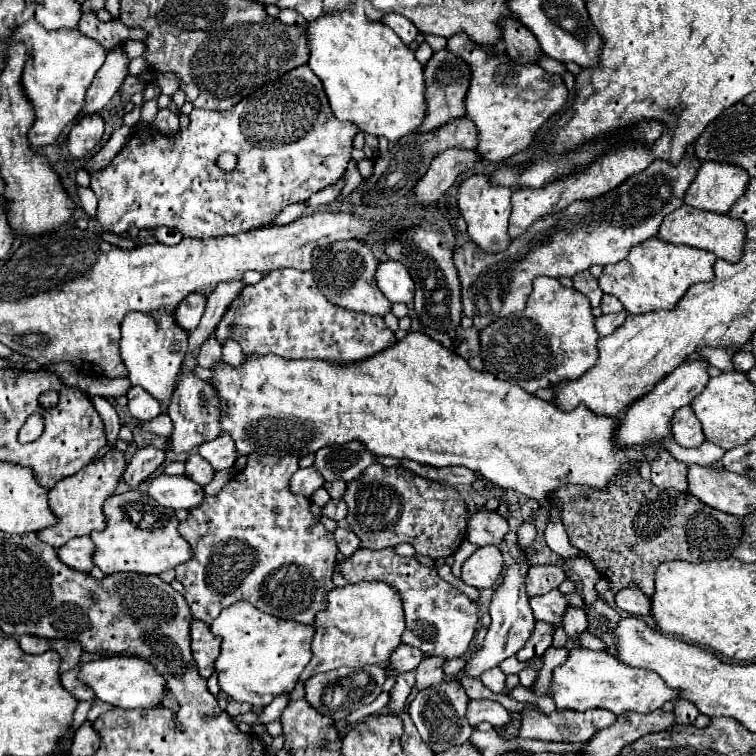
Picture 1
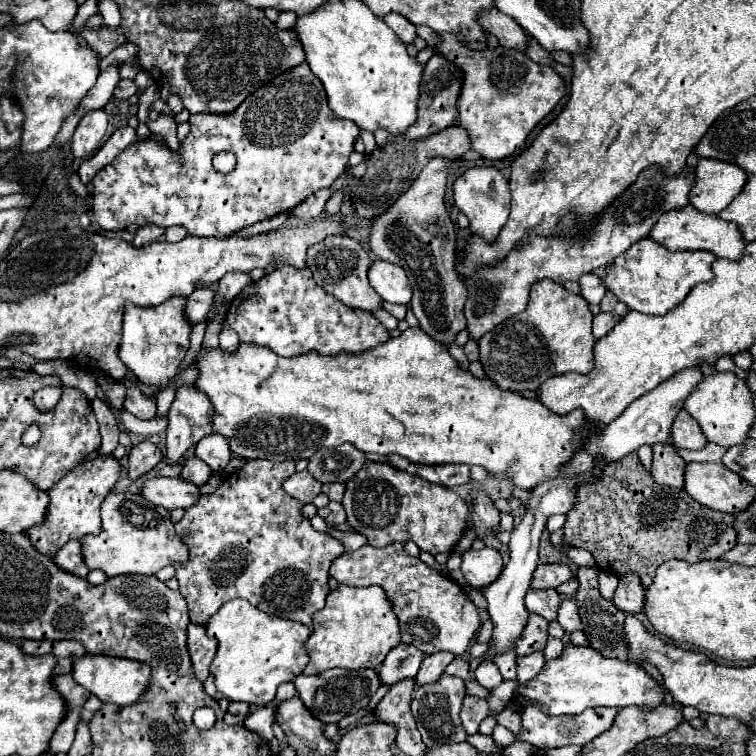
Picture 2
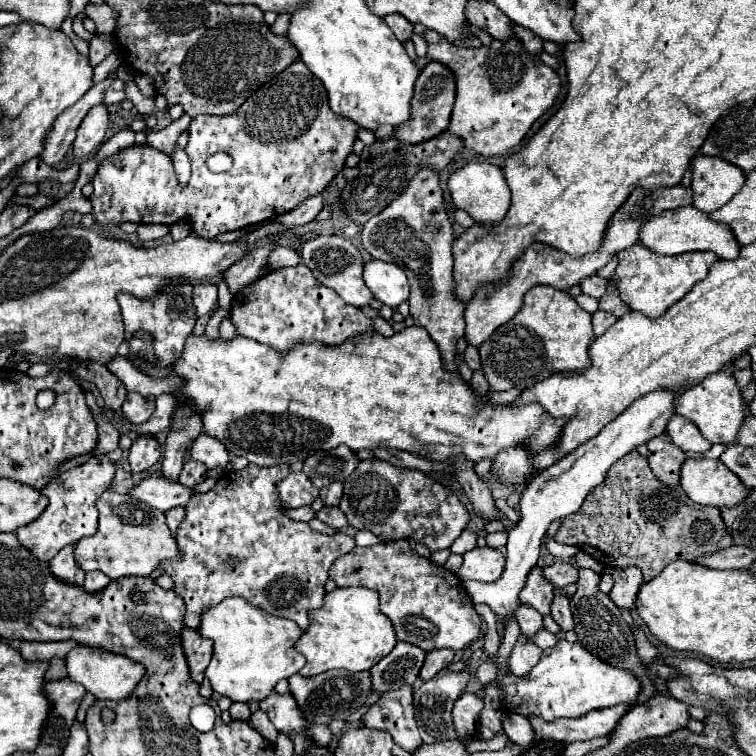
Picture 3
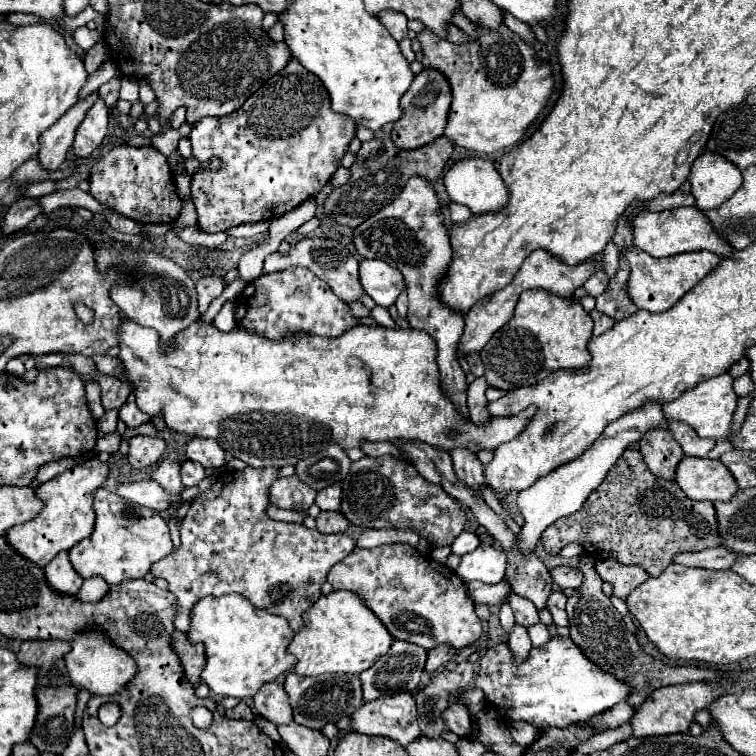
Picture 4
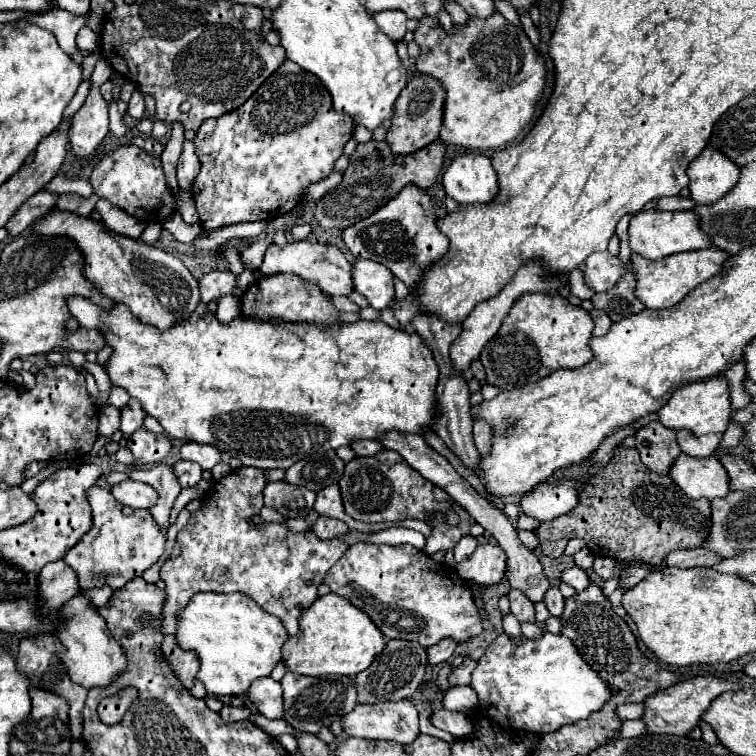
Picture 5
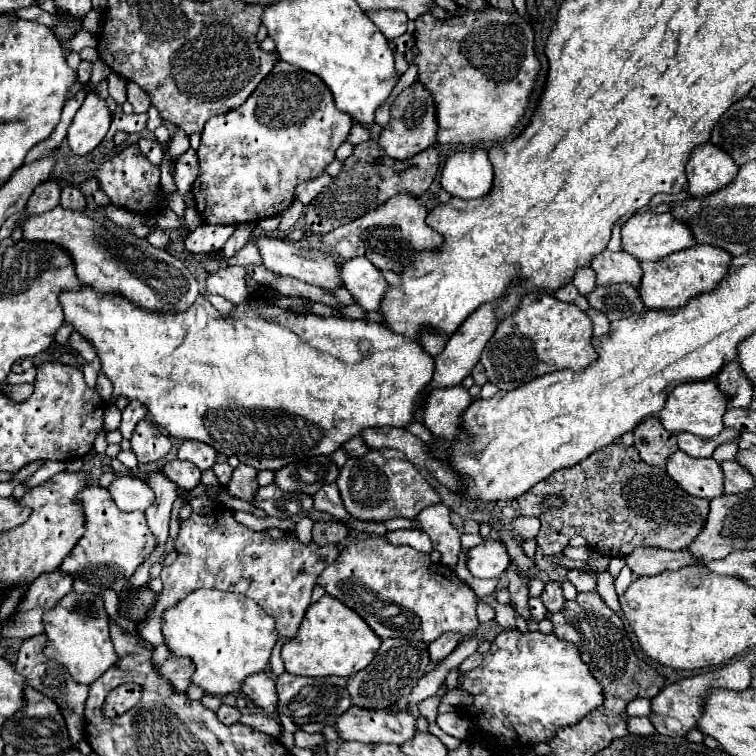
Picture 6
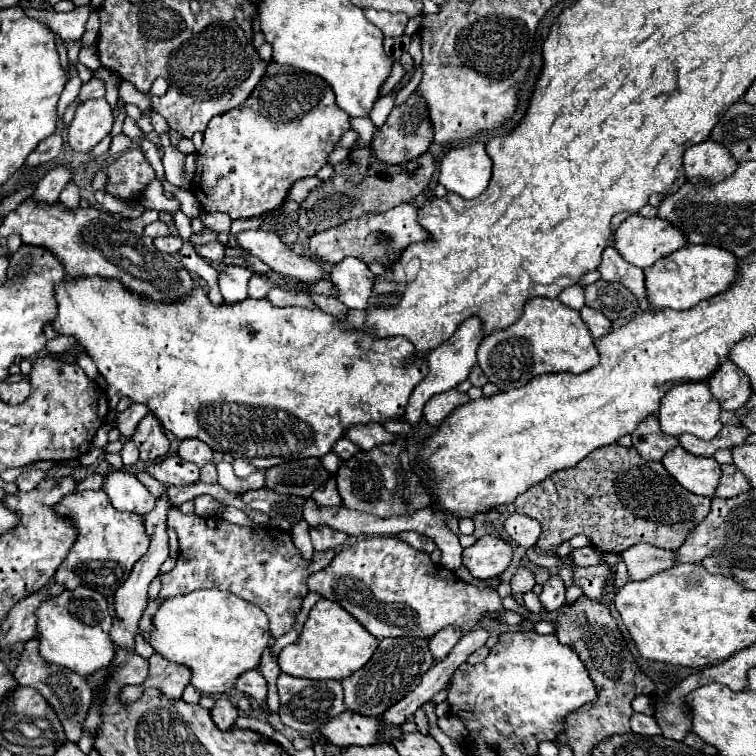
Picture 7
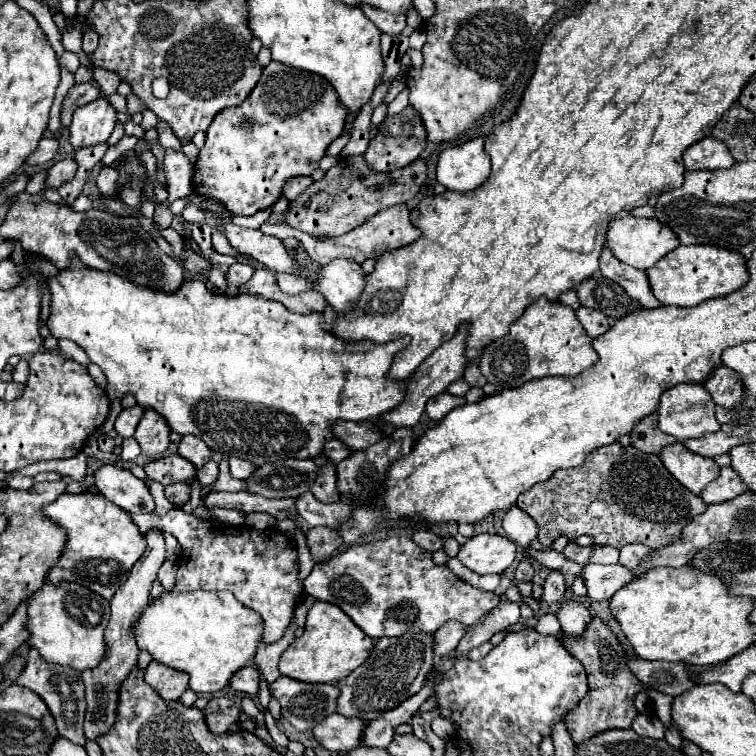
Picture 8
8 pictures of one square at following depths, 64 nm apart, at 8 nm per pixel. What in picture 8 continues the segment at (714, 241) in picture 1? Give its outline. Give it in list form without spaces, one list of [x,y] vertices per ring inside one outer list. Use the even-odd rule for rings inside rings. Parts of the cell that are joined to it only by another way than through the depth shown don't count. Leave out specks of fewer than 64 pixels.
[[[624,216],[618,220],[610,222],[608,236],[606,236],[606,246],[616,254],[618,260],[624,264],[630,264],[638,270],[648,270],[652,264],[656,264],[662,256],[672,252],[674,248],[680,246],[680,240],[668,226],[662,226],[656,222],[656,218],[636,218],[636,216]]]

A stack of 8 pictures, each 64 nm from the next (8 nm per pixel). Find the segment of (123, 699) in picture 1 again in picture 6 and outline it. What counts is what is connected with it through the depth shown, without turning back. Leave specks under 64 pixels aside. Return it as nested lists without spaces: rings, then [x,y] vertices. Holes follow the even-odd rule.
[[[66,594],[54,610],[44,614],[44,628],[48,634],[46,652],[64,664],[78,684],[94,684],[120,658],[112,646],[108,632],[108,614],[98,594]]]

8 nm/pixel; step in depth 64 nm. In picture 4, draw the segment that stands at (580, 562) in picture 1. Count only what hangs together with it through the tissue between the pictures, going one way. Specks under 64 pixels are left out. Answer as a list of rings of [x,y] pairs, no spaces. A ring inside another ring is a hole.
[[[582,562],[578,568],[584,574],[584,582],[568,598],[568,604],[566,604],[566,612],[568,612],[568,618],[570,618],[570,638],[602,670],[606,670],[606,672],[614,674],[616,678],[620,678],[620,680],[624,680],[624,682],[634,686],[634,692],[628,698],[630,706],[634,706],[634,708],[642,706],[642,702],[646,702],[646,698],[656,688],[672,686],[672,684],[684,684],[684,682],[698,682],[698,680],[704,680],[706,676],[714,674],[714,670],[708,670],[708,668],[670,666],[670,664],[664,664],[664,662],[648,656],[638,646],[638,640],[634,638],[634,634],[626,628],[624,618],[612,606],[610,598],[602,592],[602,578],[594,570],[594,566]]]

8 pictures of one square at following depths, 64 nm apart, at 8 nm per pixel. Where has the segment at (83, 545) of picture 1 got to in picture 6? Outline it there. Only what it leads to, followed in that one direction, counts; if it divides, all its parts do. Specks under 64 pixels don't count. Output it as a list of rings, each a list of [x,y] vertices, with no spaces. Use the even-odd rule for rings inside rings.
[[[60,568],[54,572],[40,574],[30,590],[26,592],[24,602],[18,606],[16,616],[4,624],[2,634],[8,638],[32,638],[36,634],[44,634],[42,616],[46,610],[52,610],[74,586],[74,578],[64,574]]]

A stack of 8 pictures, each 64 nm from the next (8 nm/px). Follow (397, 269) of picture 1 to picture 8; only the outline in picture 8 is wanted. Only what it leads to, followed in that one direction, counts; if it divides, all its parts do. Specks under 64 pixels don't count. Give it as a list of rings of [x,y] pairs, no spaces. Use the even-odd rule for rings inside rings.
[[[336,260],[324,266],[318,274],[316,290],[324,294],[326,302],[338,310],[346,312],[356,308],[362,292],[366,288],[366,272],[358,262],[352,260]]]

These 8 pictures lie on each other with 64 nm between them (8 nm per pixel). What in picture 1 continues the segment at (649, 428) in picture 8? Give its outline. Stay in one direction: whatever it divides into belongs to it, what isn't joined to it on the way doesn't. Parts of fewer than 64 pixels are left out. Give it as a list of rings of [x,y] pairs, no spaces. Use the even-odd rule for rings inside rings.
[[[660,450],[658,458],[652,462],[652,484],[660,490],[674,488],[678,492],[688,490],[688,466],[672,458],[668,450]]]

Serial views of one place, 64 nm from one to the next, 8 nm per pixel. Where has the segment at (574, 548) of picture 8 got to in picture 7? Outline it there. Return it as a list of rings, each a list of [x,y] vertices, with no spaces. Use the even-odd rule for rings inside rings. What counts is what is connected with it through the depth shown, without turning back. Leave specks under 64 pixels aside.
[[[586,546],[586,548],[578,548],[572,552],[572,560],[576,566],[600,566],[602,562],[602,554],[598,554],[596,548]]]

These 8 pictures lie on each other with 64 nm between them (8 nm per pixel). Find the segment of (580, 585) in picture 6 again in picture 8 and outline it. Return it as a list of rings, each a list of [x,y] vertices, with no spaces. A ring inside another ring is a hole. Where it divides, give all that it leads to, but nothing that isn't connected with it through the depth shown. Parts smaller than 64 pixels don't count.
[[[588,564],[580,576],[588,588],[588,598],[602,602],[602,600],[610,600],[616,590],[620,590],[624,584],[634,580],[638,574],[640,572],[632,574],[630,570],[626,570],[620,564],[616,564],[616,566]]]

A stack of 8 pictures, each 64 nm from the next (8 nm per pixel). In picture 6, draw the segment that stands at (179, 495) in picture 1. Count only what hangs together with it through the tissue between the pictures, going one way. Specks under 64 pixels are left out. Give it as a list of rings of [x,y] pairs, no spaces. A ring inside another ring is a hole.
[[[118,476],[110,484],[108,490],[110,490],[116,506],[124,512],[134,512],[134,510],[144,512],[154,502],[152,488],[132,476]]]

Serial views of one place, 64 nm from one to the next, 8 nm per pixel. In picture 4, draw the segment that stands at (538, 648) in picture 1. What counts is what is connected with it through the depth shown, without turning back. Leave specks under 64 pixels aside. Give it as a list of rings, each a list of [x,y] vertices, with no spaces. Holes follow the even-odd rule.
[[[512,594],[512,598],[508,600],[508,604],[510,604],[510,608],[514,610],[516,624],[530,628],[530,626],[534,626],[534,624],[540,622],[538,610],[536,610],[536,606],[532,606],[532,602],[528,602],[528,600],[524,600],[524,598]]]

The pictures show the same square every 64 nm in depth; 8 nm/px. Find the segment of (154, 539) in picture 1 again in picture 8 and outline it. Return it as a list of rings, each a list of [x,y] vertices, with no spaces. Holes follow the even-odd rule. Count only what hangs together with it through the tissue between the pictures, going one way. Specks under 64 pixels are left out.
[[[66,492],[52,504],[44,506],[44,514],[68,532],[62,556],[48,572],[50,582],[54,586],[60,586],[62,582],[76,582],[110,600],[120,584],[126,582],[128,572],[146,550],[146,538],[132,522],[132,516],[108,502],[100,492]]]

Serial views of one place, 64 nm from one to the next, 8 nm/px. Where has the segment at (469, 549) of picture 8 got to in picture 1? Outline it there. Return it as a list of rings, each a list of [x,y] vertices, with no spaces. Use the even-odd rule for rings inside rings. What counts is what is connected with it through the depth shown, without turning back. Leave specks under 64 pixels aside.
[[[498,546],[478,548],[462,566],[462,582],[478,590],[494,588],[502,576],[502,552]]]

